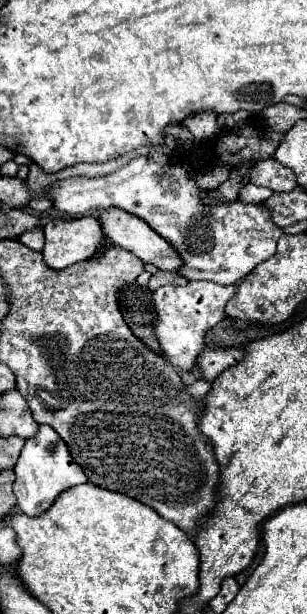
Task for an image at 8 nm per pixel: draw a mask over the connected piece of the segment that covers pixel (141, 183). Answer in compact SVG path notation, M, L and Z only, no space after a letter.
M136 156L120 170L114 170L100 178L66 178L58 180L44 188L44 194L50 198L52 206L60 212L68 214L84 214L90 208L124 208L130 214L142 218L156 230L162 238L174 246L182 260L182 268L178 270L180 276L186 280L210 280L216 284L236 284L244 276L248 276L256 264L264 262L266 258L274 256L276 242L284 234L272 222L272 214L264 204L244 204L240 200L234 202L218 202L214 206L204 204L204 190L196 186L196 174L182 162L156 162L148 156Z

